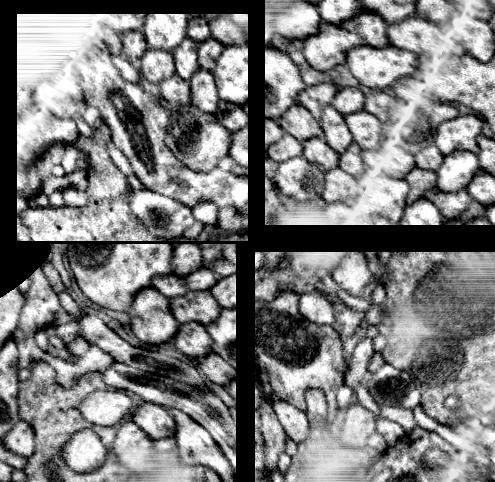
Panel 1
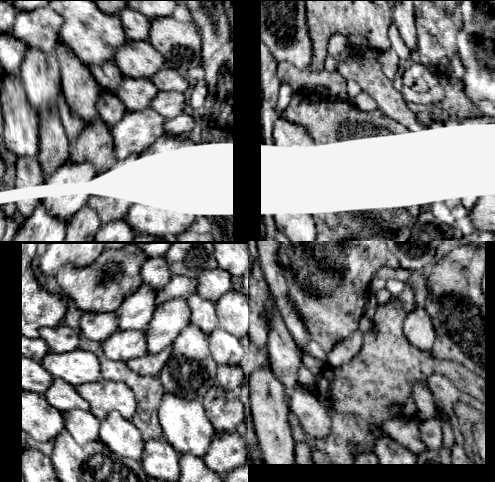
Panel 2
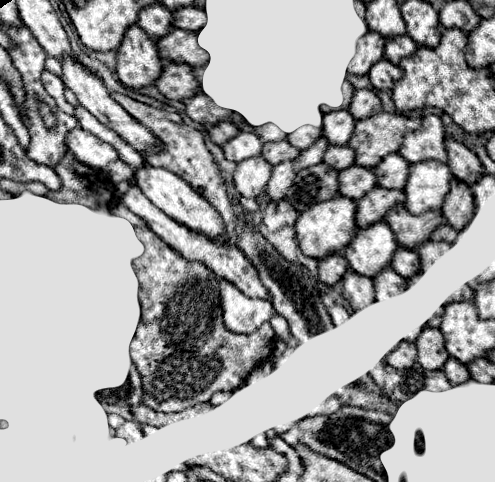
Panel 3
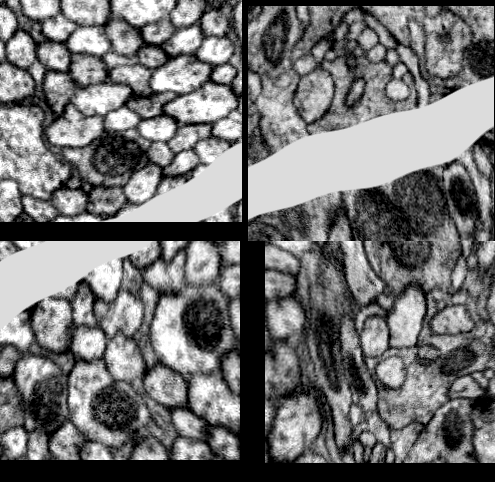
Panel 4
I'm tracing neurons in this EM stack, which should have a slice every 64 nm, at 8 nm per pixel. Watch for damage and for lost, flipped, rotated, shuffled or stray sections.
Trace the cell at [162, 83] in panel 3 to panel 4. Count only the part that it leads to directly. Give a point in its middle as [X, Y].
[279, 374]

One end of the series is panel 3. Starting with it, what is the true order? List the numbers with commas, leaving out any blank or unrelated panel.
3, 2, 1, 4

